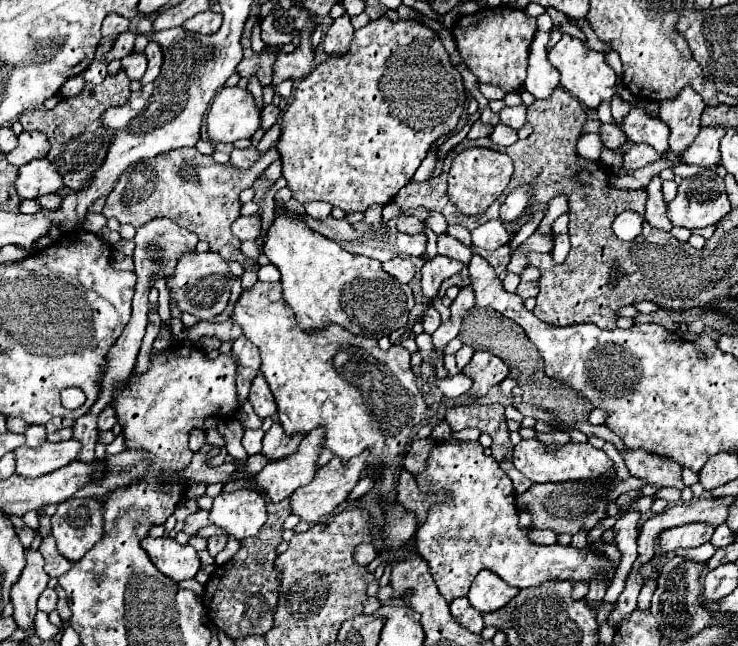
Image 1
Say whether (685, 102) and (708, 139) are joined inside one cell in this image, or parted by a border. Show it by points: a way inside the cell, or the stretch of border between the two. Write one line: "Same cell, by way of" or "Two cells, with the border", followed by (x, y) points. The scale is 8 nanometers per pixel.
Two cells, with the border (681, 156), (687, 151), (687, 148), (690, 147), (691, 142), (693, 142), (693, 140), (700, 134), (701, 127)

